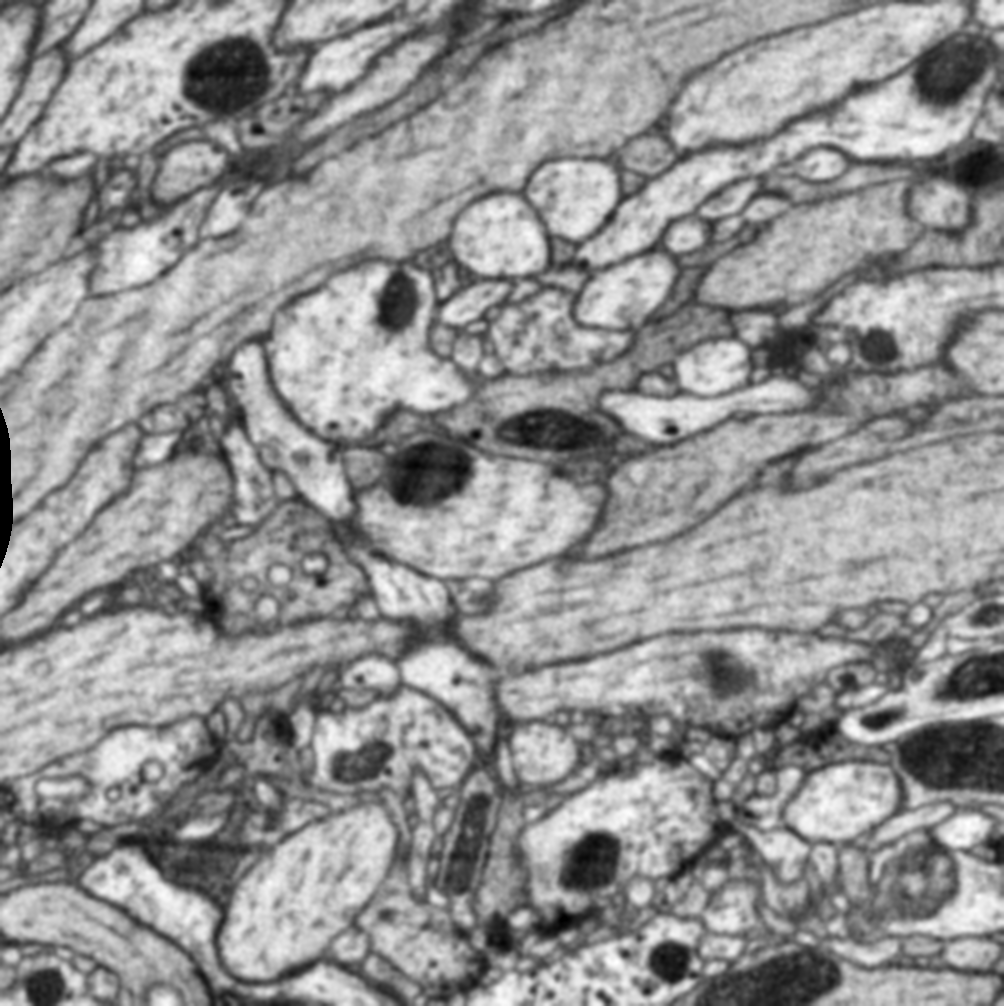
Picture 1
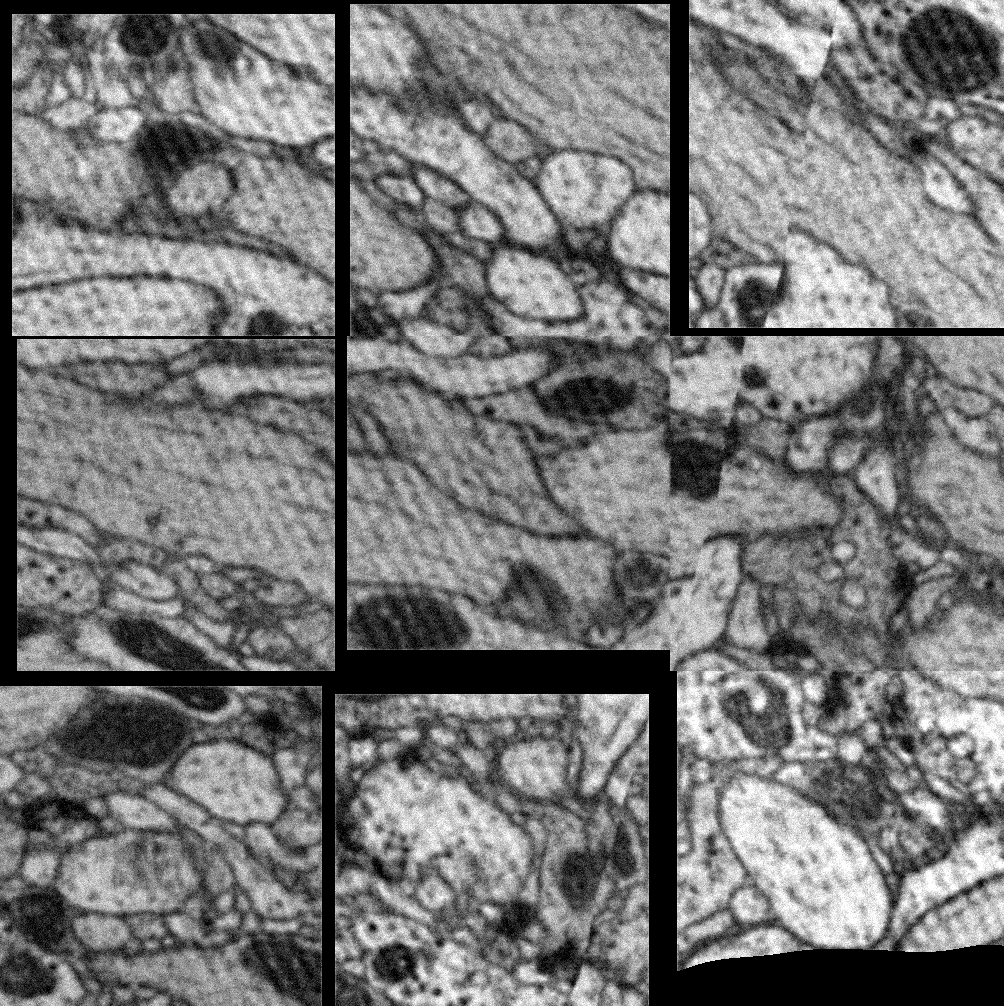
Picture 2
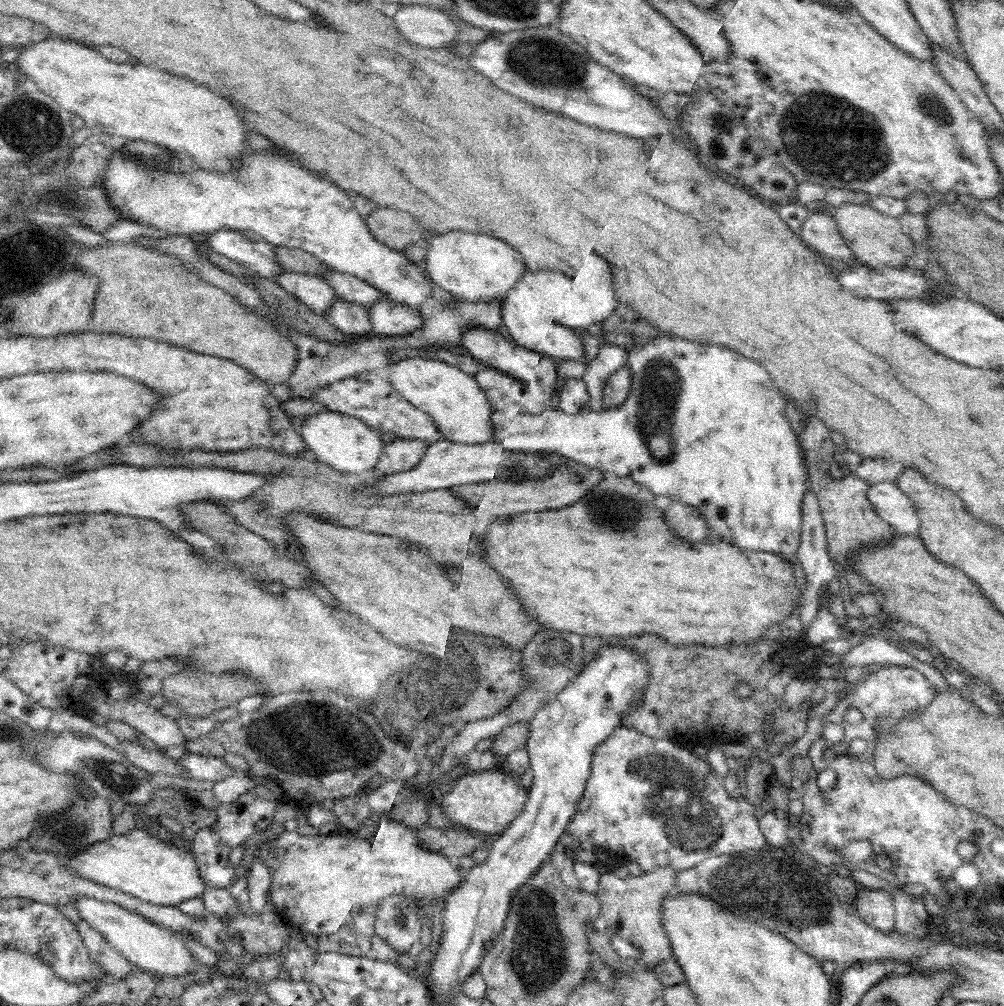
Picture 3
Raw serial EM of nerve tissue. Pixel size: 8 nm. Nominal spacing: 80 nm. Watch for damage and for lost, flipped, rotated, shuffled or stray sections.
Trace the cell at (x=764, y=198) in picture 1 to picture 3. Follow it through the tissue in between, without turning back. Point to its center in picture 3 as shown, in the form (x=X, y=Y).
(x=312, y=290)

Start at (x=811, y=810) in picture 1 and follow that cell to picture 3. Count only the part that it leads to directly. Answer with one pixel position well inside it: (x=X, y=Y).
(x=140, y=865)

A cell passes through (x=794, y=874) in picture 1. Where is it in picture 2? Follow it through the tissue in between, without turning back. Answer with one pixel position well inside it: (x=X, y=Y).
(x=296, y=829)

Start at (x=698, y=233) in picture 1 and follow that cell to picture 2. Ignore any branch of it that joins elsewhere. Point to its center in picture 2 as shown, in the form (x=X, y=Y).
(x=476, y=221)

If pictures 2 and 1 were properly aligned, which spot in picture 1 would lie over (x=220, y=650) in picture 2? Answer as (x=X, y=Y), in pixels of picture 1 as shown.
(x=903, y=683)

